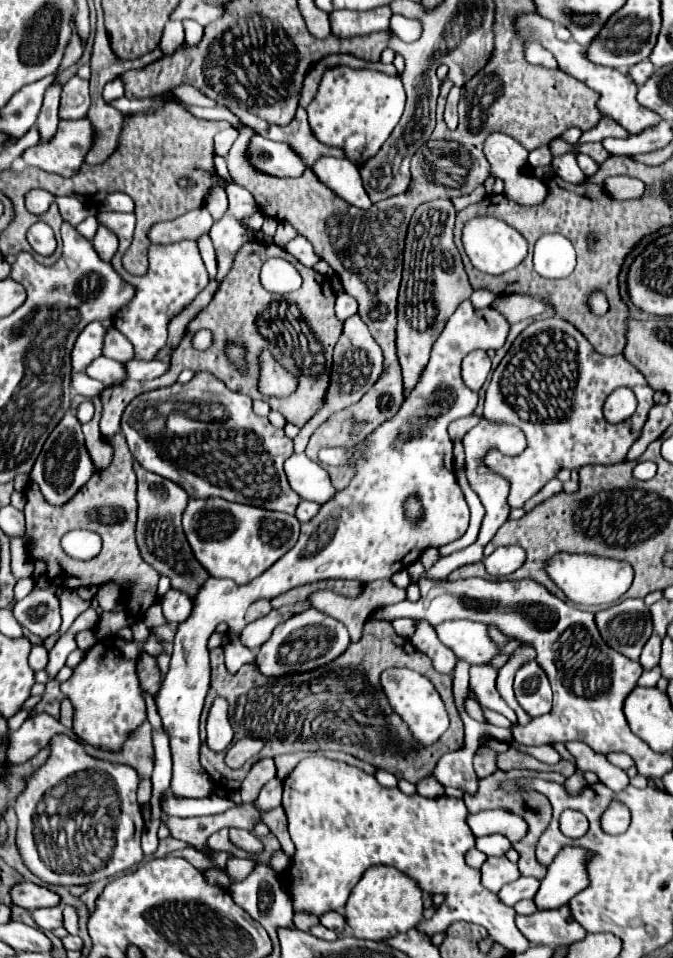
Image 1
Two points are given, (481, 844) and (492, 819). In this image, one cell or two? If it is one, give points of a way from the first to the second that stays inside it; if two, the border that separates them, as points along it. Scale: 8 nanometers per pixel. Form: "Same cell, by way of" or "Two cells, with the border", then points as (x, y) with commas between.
Two cells, with the border (476, 837), (487, 836), (487, 834), (499, 833), (507, 836), (507, 838), (513, 843)

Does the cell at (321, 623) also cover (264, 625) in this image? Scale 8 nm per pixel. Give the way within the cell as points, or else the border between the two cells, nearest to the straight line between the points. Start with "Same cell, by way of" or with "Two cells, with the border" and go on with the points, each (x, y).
Two cells, with the border (256, 651), (261, 649), (261, 646), (271, 638), (272, 631), (279, 624), (284, 624), (284, 621), (289, 620), (289, 618), (302, 611), (314, 608)

